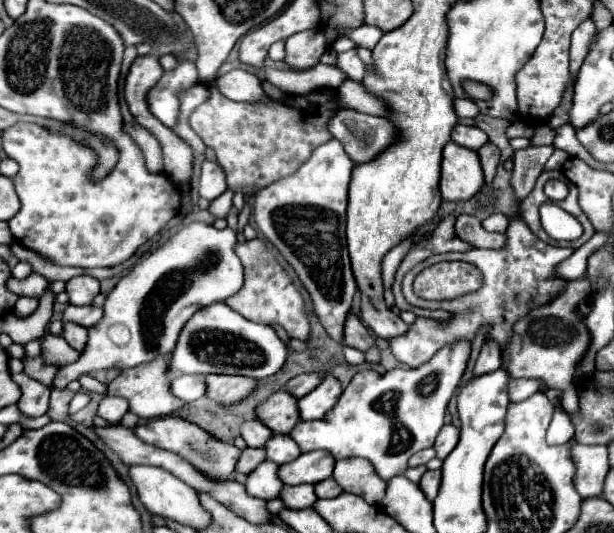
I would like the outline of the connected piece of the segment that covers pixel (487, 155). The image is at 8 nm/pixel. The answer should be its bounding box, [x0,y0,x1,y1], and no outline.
[477,142,501,184]

